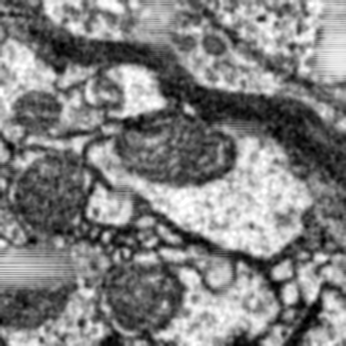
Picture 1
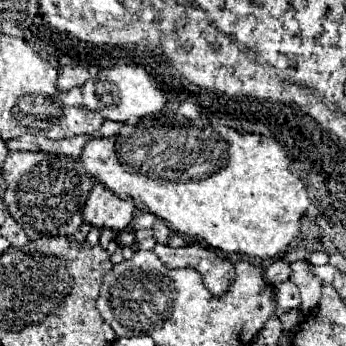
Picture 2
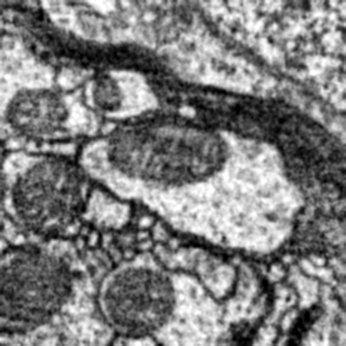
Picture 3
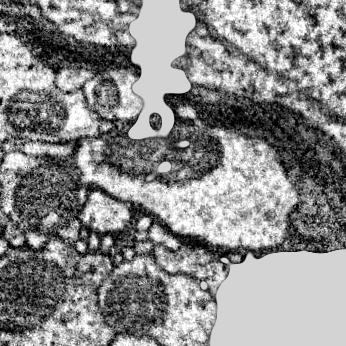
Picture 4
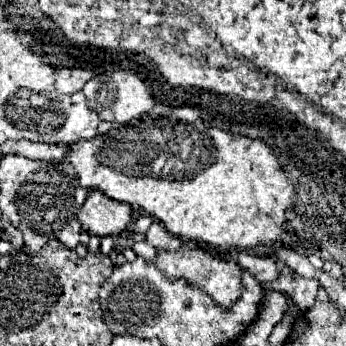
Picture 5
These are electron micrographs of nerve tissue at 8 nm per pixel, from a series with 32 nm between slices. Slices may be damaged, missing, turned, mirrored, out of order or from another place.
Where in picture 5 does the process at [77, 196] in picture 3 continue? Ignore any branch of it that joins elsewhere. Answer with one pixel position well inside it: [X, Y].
[43, 198]

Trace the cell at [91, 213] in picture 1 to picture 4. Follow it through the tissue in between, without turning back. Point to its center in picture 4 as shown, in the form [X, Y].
[103, 214]

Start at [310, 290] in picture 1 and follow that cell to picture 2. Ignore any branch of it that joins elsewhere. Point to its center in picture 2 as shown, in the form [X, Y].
[310, 287]

